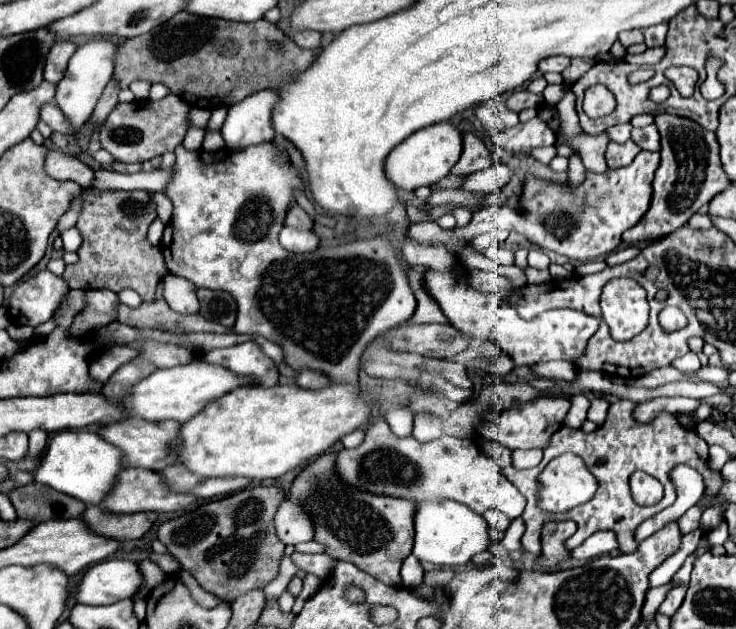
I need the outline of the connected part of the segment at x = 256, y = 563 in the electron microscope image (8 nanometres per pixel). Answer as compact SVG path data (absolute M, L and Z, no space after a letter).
M275 486L245 488L163 522L157 538L181 562L183 570L191 572L203 590L235 600L239 594L267 586L277 576L285 544L275 536L273 516L283 498L285 494Z

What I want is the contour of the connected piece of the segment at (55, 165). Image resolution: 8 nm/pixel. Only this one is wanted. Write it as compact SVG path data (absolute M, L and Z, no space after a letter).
M49 150L47 152L43 170L51 178L73 180L83 188L87 188L91 184L91 180L93 180L93 170L87 164L83 164L75 156L69 156L69 154L63 154L63 152L59 154L59 150Z

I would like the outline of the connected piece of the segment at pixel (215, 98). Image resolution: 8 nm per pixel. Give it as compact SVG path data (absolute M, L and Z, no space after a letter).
M179 12L151 32L117 46L113 80L121 90L129 88L133 80L161 82L187 104L215 110L233 106L253 92L273 88L277 78L287 78L291 72L307 68L315 52L299 48L267 20L229 22Z

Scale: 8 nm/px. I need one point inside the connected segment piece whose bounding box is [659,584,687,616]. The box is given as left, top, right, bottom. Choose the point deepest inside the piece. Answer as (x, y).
(674, 597)

